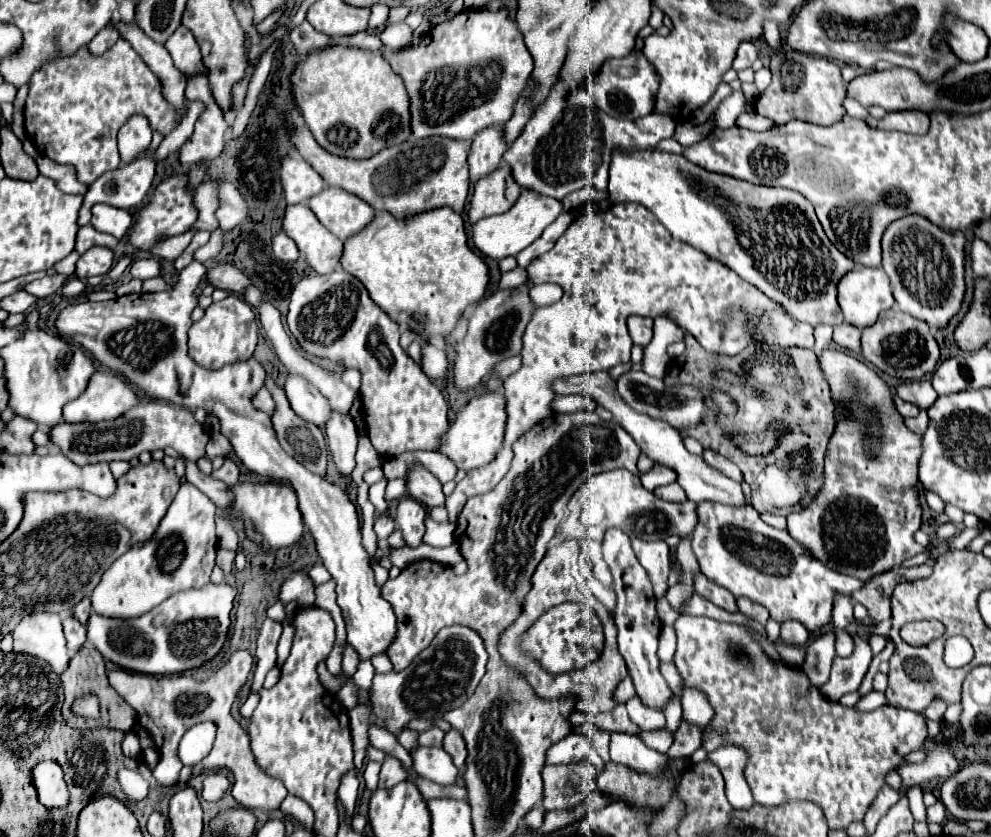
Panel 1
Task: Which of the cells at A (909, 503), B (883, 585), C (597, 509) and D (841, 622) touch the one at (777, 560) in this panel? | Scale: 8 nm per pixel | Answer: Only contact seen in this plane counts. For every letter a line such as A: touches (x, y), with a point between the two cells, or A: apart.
A: touches (820, 559)
B: touches (857, 589)
C: touches (696, 519)
D: touches (833, 606)

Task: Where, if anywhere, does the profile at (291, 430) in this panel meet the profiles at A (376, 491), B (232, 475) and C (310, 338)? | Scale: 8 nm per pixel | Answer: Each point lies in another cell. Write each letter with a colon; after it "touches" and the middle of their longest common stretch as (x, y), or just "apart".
A: apart
B: apart
C: apart

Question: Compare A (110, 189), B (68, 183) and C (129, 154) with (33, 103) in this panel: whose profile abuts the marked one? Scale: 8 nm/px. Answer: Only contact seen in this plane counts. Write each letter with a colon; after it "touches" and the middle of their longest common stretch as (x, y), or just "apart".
A: touches (103, 173)
B: touches (66, 163)
C: touches (123, 126)

